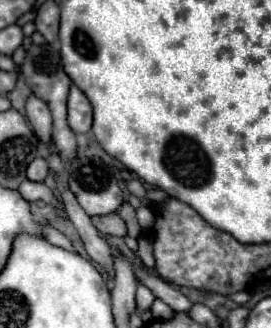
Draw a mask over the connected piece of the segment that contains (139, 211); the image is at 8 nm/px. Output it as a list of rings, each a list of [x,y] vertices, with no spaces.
[[[141,206],[136,209],[136,216],[140,226],[145,229],[151,229],[154,221],[154,214],[148,207]]]

